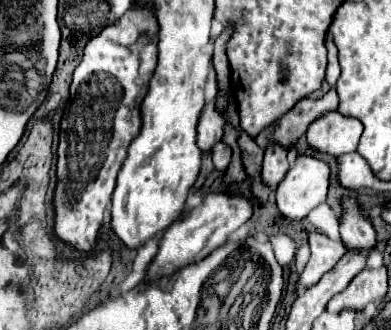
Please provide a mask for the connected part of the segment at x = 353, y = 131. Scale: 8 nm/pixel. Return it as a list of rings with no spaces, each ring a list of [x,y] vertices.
[[[327,112],[309,126],[305,138],[311,150],[339,156],[357,148],[361,132],[363,124],[359,120],[341,116],[339,112]]]

